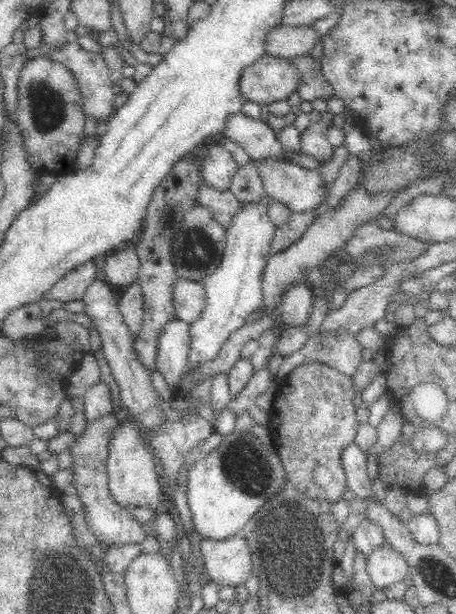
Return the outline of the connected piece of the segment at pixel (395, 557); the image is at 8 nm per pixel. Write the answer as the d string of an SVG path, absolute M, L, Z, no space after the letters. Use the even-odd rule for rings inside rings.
M388 543L373 549L365 562L375 589L385 589L409 577L409 567L403 553L398 553Z

